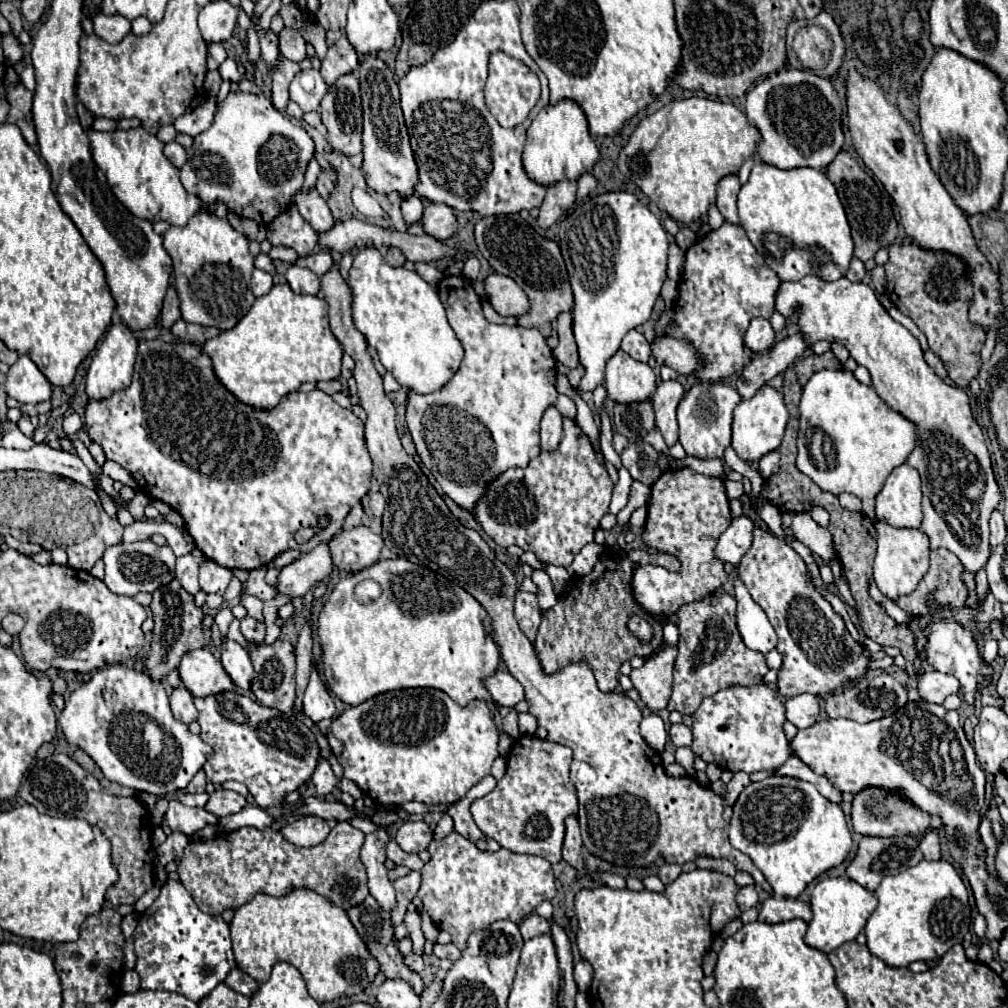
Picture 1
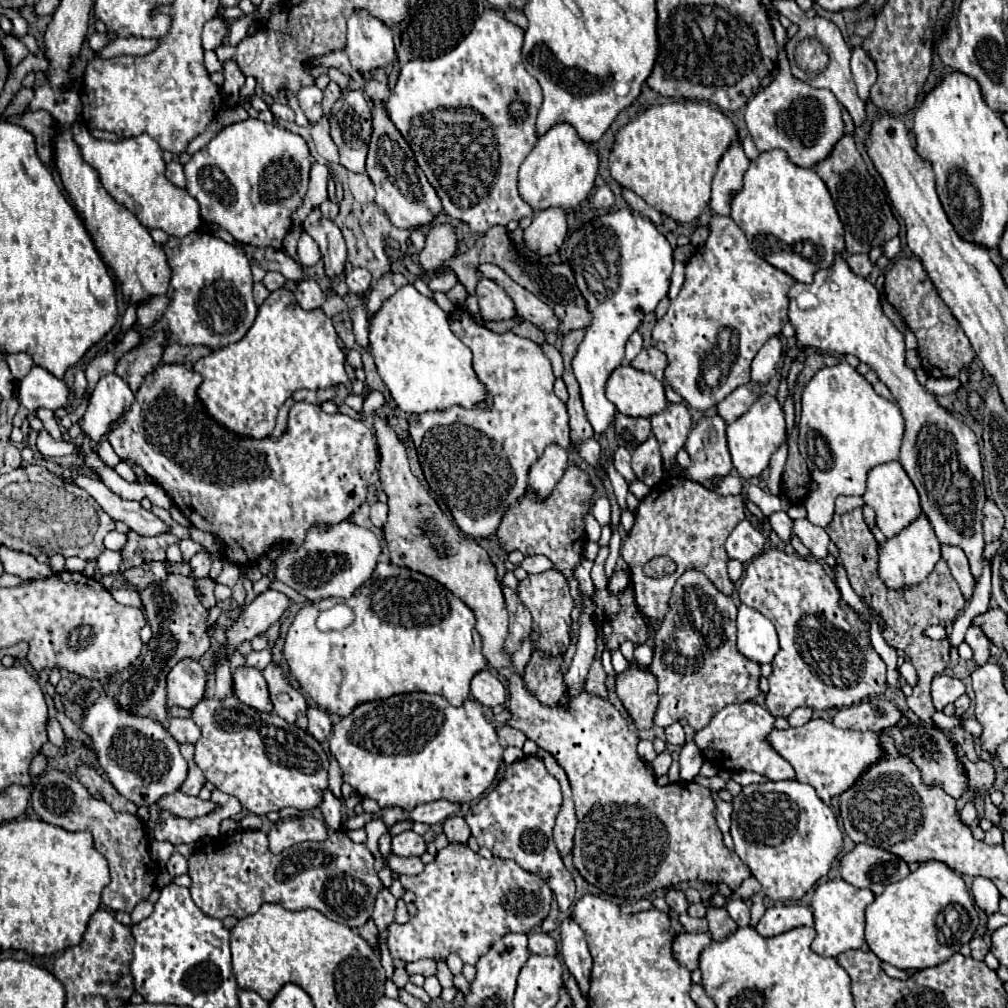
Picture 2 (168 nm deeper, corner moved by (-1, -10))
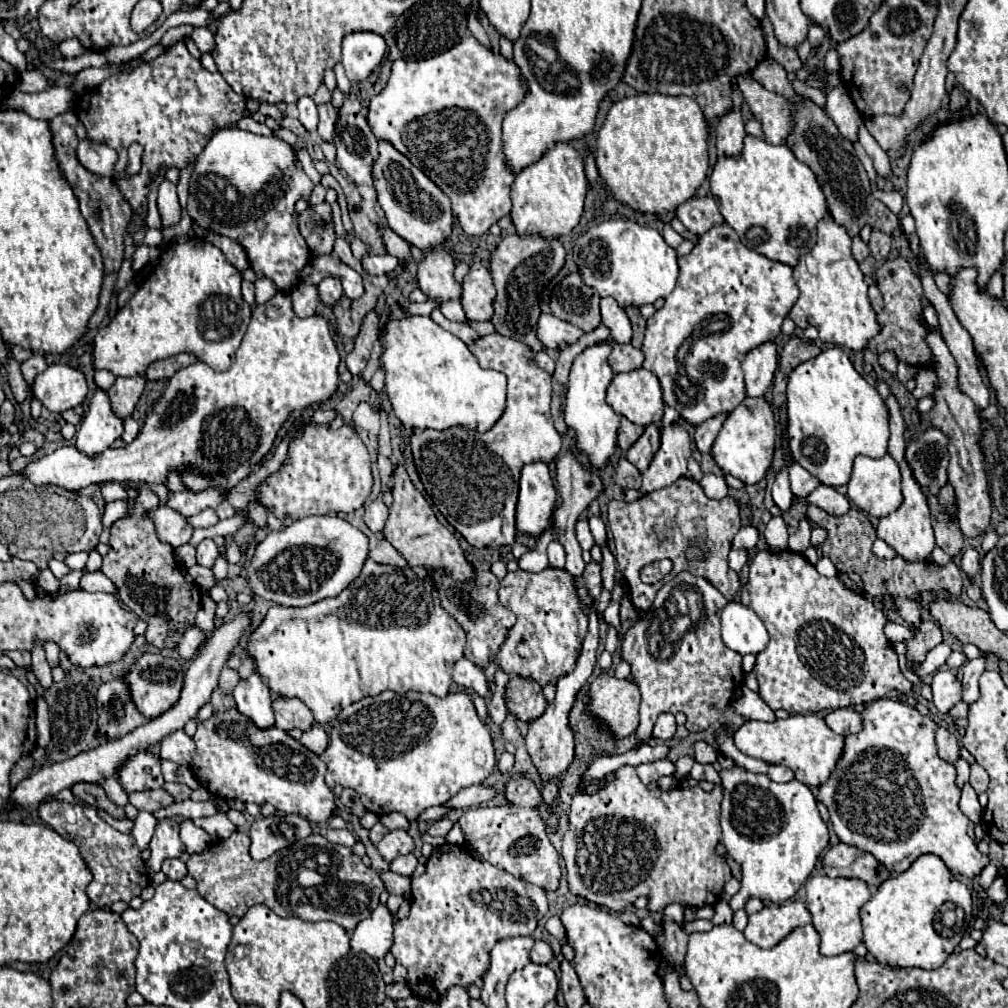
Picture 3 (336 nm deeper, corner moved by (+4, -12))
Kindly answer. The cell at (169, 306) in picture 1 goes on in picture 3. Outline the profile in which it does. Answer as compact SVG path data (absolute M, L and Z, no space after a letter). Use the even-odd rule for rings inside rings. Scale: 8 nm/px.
M133 375L133 377L117 377L111 389L107 391L111 397L111 405L119 417L129 417L145 389L145 375Z

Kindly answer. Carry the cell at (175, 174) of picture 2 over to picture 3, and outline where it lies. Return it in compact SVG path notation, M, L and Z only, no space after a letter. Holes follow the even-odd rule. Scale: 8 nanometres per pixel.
M161 179L159 181L159 195L157 195L157 207L159 207L159 215L161 215L161 223L163 227L171 227L179 223L179 199L177 199L177 189L169 179Z

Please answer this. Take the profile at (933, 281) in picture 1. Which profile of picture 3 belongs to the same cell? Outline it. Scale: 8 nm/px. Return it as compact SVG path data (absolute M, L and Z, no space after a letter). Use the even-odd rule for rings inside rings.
M889 259L875 271L875 281L879 291L883 293L885 309L879 315L879 323L883 325L883 329L879 331L877 337L869 341L869 349L873 353L883 353L891 349L895 351L897 359L903 359L913 367L933 367L935 359L925 341L929 333L929 325L925 323L925 317L923 317L923 307L927 307L929 301L923 295L921 279L911 269L911 263L907 259Z

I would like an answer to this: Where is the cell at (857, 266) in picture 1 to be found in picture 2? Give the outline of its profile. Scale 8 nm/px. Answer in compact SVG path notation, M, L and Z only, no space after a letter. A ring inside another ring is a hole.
M848 255L848 265L852 267L854 273L862 275L862 277L868 277L868 273L872 271L872 261L868 255Z

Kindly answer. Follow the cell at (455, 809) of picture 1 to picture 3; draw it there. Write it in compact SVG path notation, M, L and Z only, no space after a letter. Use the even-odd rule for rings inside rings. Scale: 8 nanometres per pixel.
M443 817L443 819L435 821L433 825L429 825L427 833L429 833L429 835L443 835L443 837L445 837L445 835L451 831L451 827L453 827L453 821L447 819L447 817Z

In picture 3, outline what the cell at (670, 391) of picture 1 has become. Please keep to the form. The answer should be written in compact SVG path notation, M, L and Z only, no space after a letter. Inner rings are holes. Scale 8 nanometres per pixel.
M681 421L661 425L661 447L655 453L647 473L643 473L641 493L651 493L675 483L687 471L687 459L691 455L691 437Z

